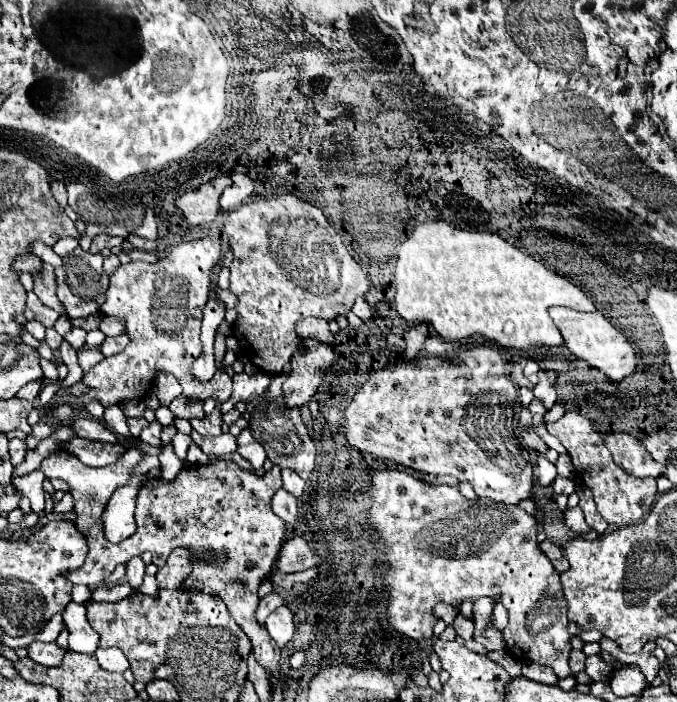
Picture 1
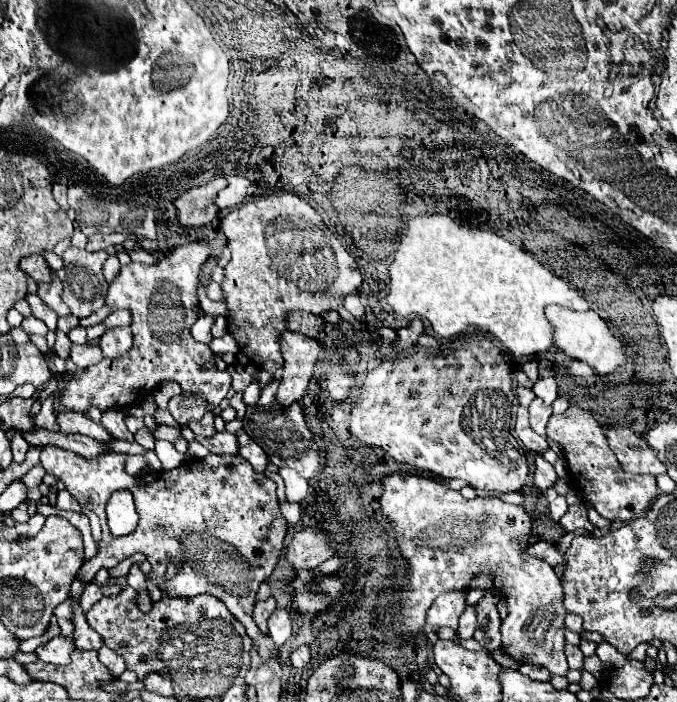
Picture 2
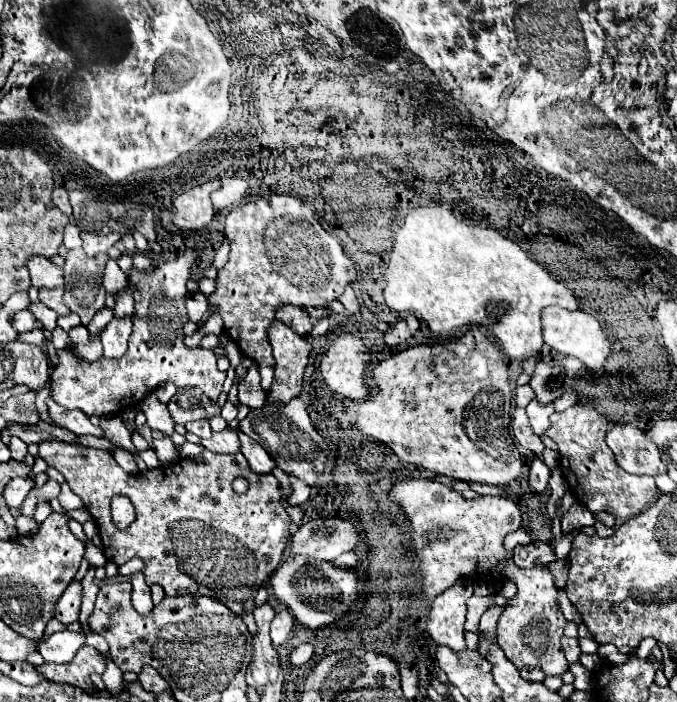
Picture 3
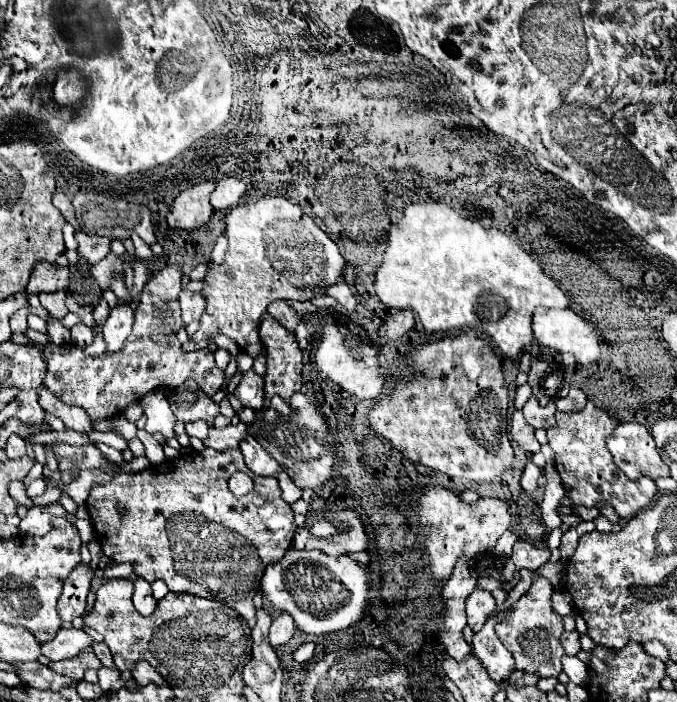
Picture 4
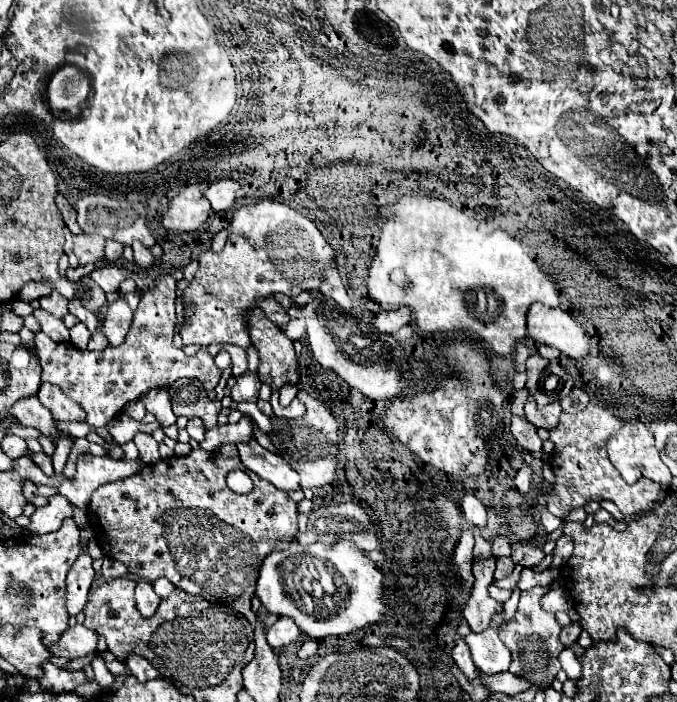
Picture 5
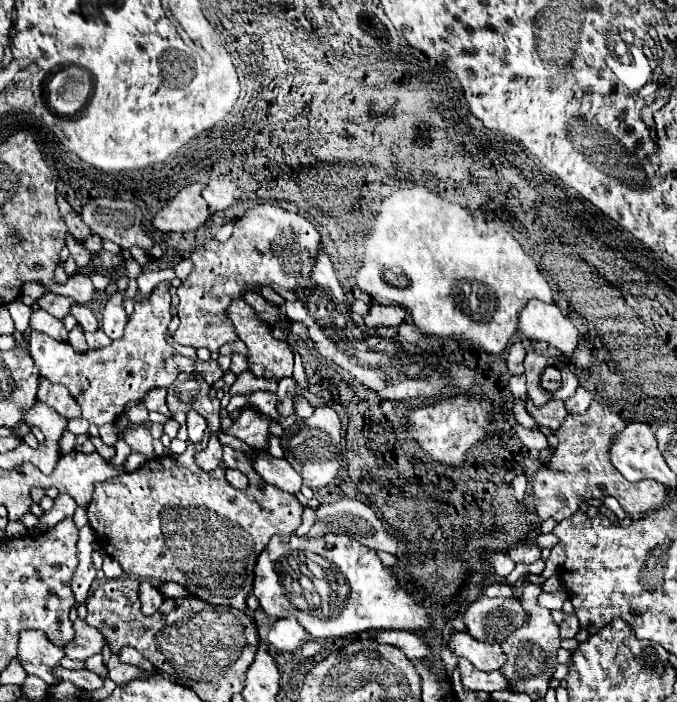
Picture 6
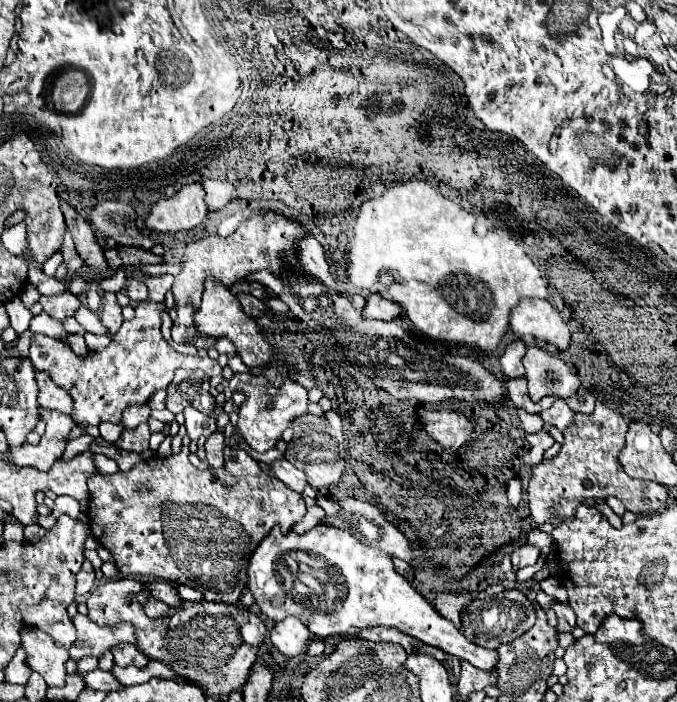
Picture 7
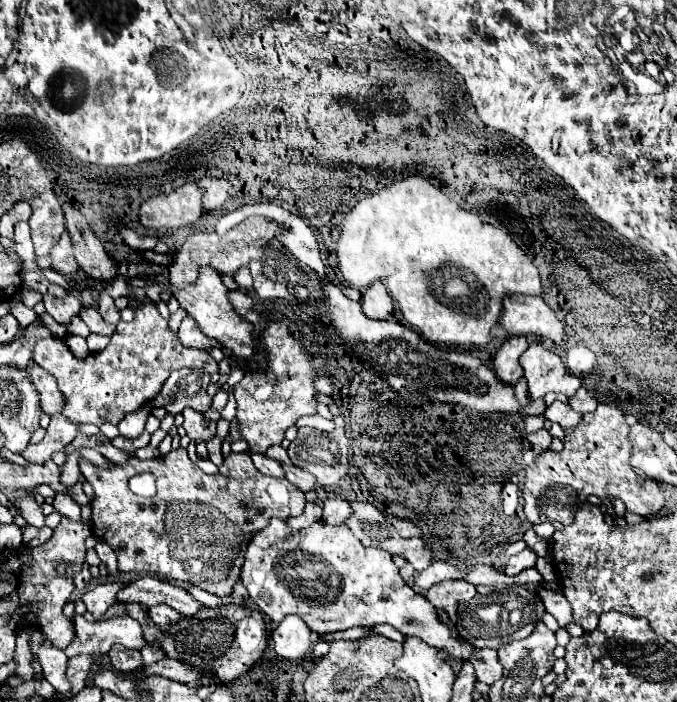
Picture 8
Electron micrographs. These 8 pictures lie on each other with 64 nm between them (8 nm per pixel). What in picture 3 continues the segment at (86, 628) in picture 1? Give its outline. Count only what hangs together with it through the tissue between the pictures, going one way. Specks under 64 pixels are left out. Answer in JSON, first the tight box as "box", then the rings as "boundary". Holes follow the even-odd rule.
{"box":[84,632,108,654],"boundary":[[[84,632],[84,634],[86,634],[86,646],[92,646],[92,648],[96,648],[96,650],[102,652],[102,654],[108,652],[108,646],[106,646],[106,642],[102,640],[100,634],[94,634],[94,632]]]}

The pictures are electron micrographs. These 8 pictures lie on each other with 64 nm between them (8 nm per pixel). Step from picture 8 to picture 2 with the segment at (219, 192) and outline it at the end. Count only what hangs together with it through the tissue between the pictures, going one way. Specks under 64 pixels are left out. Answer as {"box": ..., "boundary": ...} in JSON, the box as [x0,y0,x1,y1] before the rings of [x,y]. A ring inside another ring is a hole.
{"box":[216,176,252,210],"boundary":[[[230,176],[228,178],[228,186],[220,192],[220,196],[216,198],[216,206],[220,210],[224,208],[234,208],[234,206],[240,206],[244,202],[244,198],[248,196],[248,190],[250,190],[252,182],[248,178],[242,178],[242,176]]]}

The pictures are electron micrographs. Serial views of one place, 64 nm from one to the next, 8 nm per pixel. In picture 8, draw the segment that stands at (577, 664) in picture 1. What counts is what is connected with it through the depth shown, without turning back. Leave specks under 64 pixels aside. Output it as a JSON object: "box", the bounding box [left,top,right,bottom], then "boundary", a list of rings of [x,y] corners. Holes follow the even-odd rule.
{"box":[538,586,572,628],"boundary":[[[538,586],[538,596],[542,598],[546,612],[550,612],[558,620],[560,628],[564,628],[572,622],[572,608],[560,592],[550,592],[550,590],[544,590],[544,588]]]}

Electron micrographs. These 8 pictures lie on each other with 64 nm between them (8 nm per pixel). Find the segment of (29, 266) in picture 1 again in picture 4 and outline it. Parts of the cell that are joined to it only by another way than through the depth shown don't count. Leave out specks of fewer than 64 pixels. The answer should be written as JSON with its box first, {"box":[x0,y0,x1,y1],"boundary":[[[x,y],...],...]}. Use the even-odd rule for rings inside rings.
{"box":[26,262,70,294],"boundary":[[[36,262],[32,268],[32,276],[28,282],[26,292],[38,294],[38,292],[52,292],[52,290],[64,290],[70,283],[68,268],[60,268],[52,262]]]}

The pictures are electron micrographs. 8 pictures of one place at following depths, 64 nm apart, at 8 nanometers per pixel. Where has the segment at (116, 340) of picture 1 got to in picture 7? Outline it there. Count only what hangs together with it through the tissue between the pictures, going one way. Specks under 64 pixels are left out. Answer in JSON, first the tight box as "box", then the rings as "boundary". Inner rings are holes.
{"box":[100,293,124,334],"boundary":[[[106,293],[102,298],[102,310],[100,310],[100,320],[102,320],[102,326],[110,332],[110,334],[116,334],[124,322],[122,318],[122,310],[120,310],[120,304],[116,300],[115,293]]]}

